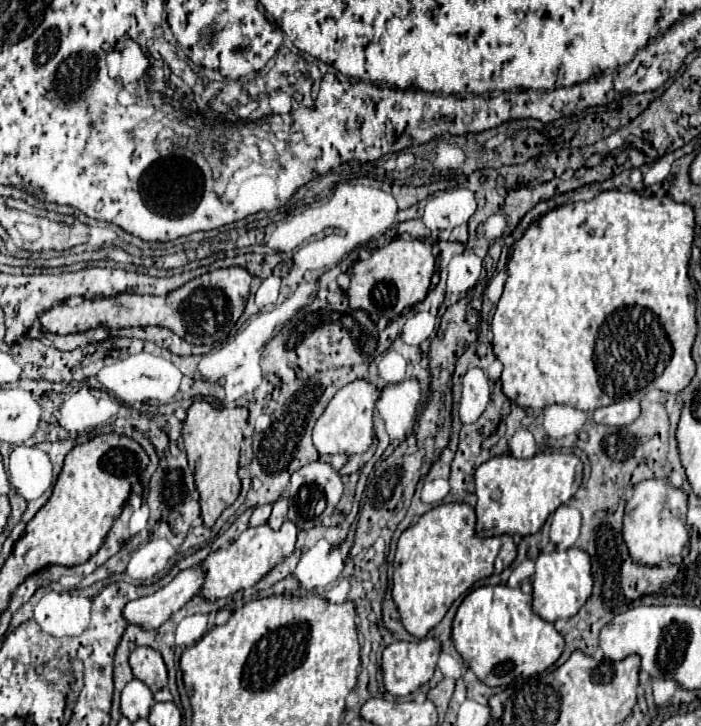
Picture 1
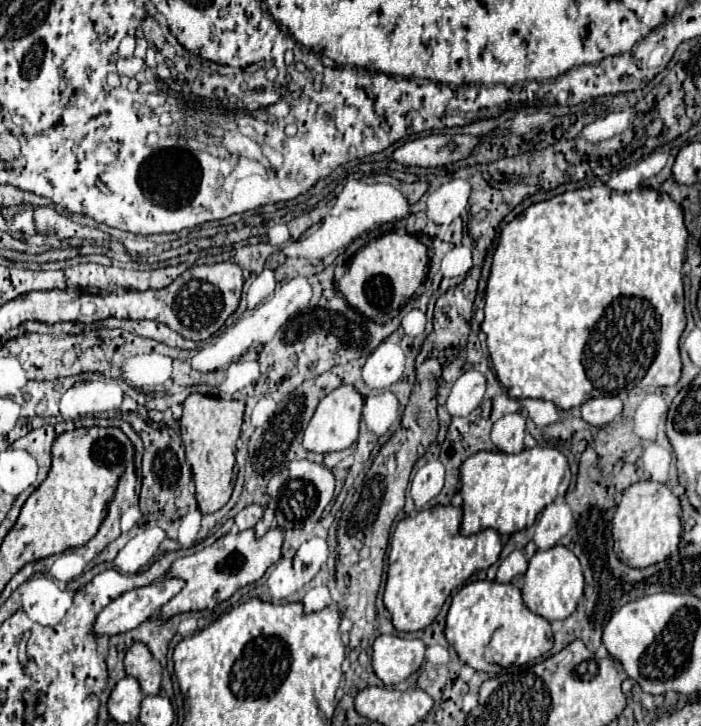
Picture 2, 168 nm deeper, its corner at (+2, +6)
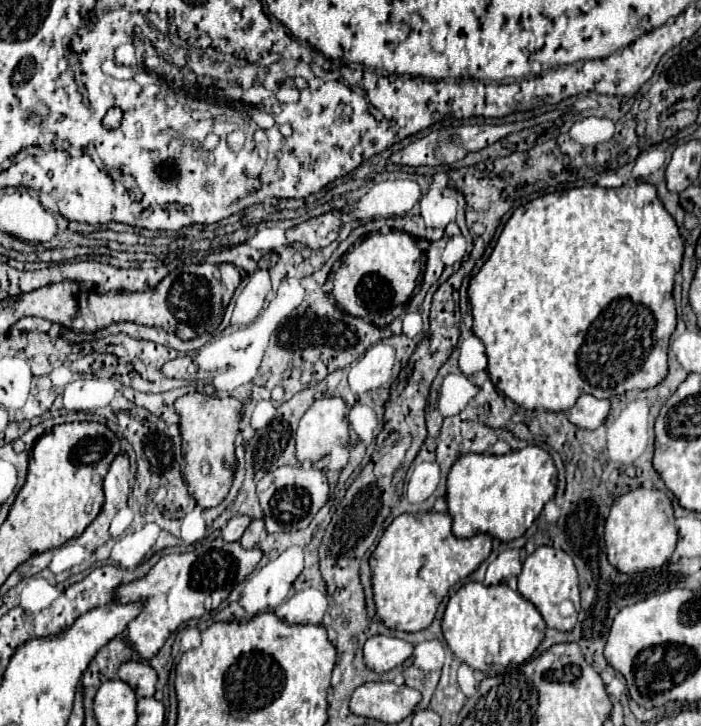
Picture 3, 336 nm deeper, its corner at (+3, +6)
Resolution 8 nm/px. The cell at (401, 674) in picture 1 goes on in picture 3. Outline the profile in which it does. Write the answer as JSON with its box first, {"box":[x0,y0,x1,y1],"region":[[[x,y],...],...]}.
{"box":[364,635,414,673],"region":[[[374,635],[364,645],[364,661],[376,673],[386,673],[412,657],[414,645],[398,637]]]}

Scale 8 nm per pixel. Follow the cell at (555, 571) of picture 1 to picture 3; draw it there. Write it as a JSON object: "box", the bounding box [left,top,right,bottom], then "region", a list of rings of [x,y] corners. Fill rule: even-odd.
{"box":[518,545,580,631],"region":[[[542,545],[532,555],[528,555],[524,565],[522,565],[522,573],[518,575],[518,593],[524,599],[528,599],[540,611],[540,615],[544,617],[548,627],[554,627],[554,629],[560,629],[560,631],[570,631],[574,627],[576,615],[580,611],[578,573],[576,573],[572,557],[566,551]],[[562,601],[572,601],[574,603],[574,611],[570,615],[564,615],[560,611]]]}

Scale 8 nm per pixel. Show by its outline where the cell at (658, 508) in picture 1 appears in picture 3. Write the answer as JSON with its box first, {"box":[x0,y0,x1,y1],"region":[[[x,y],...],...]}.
{"box":[604,487,678,573],"region":[[[638,487],[634,491],[628,491],[612,505],[612,511],[606,519],[604,541],[610,565],[622,573],[638,573],[644,569],[662,567],[674,553],[678,541],[672,501],[664,491],[658,489]]]}

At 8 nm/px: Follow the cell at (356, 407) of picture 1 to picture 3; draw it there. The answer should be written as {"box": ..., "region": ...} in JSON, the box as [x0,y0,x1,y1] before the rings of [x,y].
{"box":[296,397,350,463],"region":[[[324,397],[324,399],[318,399],[306,411],[306,415],[300,421],[298,433],[296,433],[296,453],[298,453],[298,459],[302,463],[304,461],[316,463],[324,455],[328,455],[334,447],[348,443],[348,435],[350,435],[348,411],[350,411],[350,407],[346,405],[346,401],[342,397]]]}

